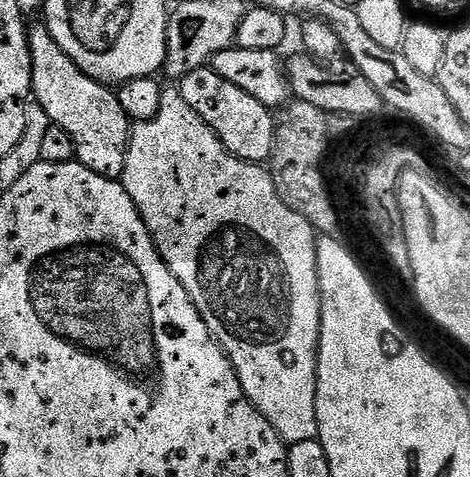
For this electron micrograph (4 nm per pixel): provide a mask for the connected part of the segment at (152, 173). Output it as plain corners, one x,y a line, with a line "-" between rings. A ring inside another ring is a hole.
167,91
162,97
160,114
143,124
134,124
130,133
130,145
128,146
128,158
124,162
124,174
122,185
128,190
132,202
136,202
136,210
144,218
148,226
150,236
158,247
158,253
164,258
168,270
180,278
180,286
188,290
196,310
200,310
200,318
204,318
210,335
218,341
218,345
224,349
226,356
232,362
236,374
240,378
240,386
244,394
268,418
281,440
287,445
296,442
308,442
318,439
318,423
316,422
316,382
318,381
318,339
320,338
320,318
322,317
322,295
320,294
320,282
318,281
318,241
314,227
300,214
296,214
278,196
274,180
269,171
263,165
249,164
243,160
231,156
228,149
212,134
212,130
184,102
181,91

